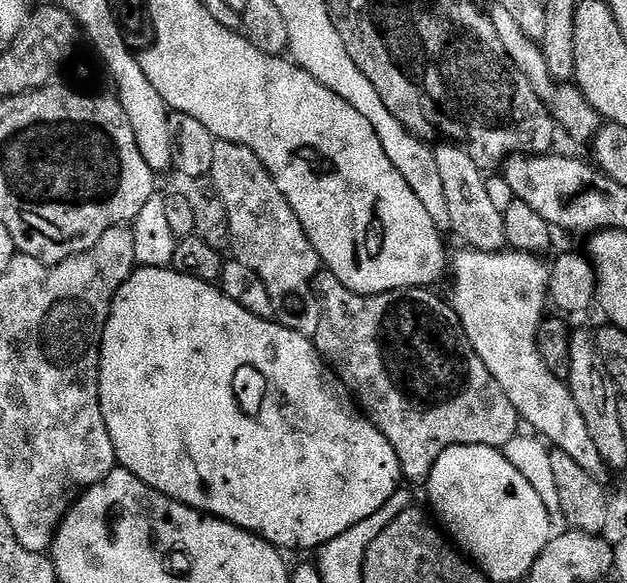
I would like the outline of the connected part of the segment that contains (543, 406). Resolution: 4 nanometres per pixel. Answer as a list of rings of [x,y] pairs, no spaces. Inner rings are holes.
[[[461,250],[465,252],[452,253],[451,256],[451,276],[453,272],[453,300],[451,299],[451,307],[455,310],[455,314],[459,318],[459,322],[463,326],[465,336],[471,342],[471,346],[475,350],[475,354],[479,354],[479,358],[483,362],[483,366],[487,366],[487,370],[491,374],[491,378],[495,378],[495,382],[499,382],[499,390],[503,390],[503,394],[507,394],[507,402],[511,402],[511,406],[515,406],[518,417],[527,422],[531,422],[536,435],[540,439],[548,442],[556,451],[567,454],[567,458],[575,458],[575,462],[579,462],[579,466],[583,466],[583,470],[587,470],[587,474],[601,478],[606,475],[607,469],[603,458],[599,458],[599,450],[595,450],[595,444],[591,442],[591,434],[587,434],[587,422],[583,422],[583,414],[579,414],[579,406],[575,406],[575,398],[571,394],[568,383],[560,380],[555,374],[551,374],[551,370],[547,370],[547,366],[543,362],[543,358],[539,354],[539,346],[537,345],[537,328],[546,315],[545,304],[547,308],[547,293],[549,290],[549,273],[550,269],[544,264],[544,259],[538,258],[532,252],[514,252],[512,250],[502,250],[499,252],[475,252],[472,250]]]

